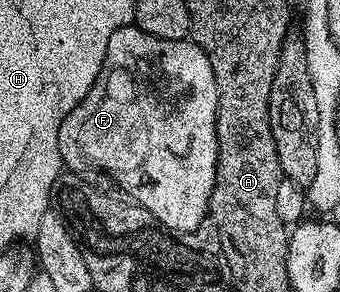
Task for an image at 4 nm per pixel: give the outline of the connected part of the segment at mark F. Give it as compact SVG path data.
M135 23L118 27L114 35L110 35L110 43L106 43L106 59L104 60L104 72L94 83L92 90L70 111L70 115L64 117L64 130L60 133L60 150L64 157L72 161L72 165L82 164L82 159L94 167L113 169L116 177L121 177L128 189L136 193L139 201L144 201L148 209L152 209L155 218L163 218L167 225L175 225L176 230L199 230L203 221L208 217L208 204L210 194L216 178L216 164L218 163L218 139L210 128L216 124L216 112L218 111L218 83L214 79L214 71L210 59L200 50L199 45L191 40L171 41L170 39L158 39L146 31L139 29Z

